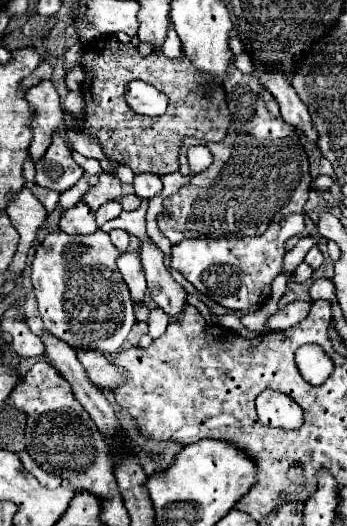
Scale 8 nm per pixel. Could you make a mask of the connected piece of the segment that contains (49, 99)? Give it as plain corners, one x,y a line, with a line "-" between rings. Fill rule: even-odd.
44,81
32,89
26,91
26,99
28,103
32,103
32,107
36,107
36,121
32,123
34,129
34,139
32,139
32,147
30,147
30,159
32,163
36,163
44,151
50,147
52,143
52,135
58,131
58,125
62,123
62,107
60,107
60,97
58,91
54,89
54,85
50,81

